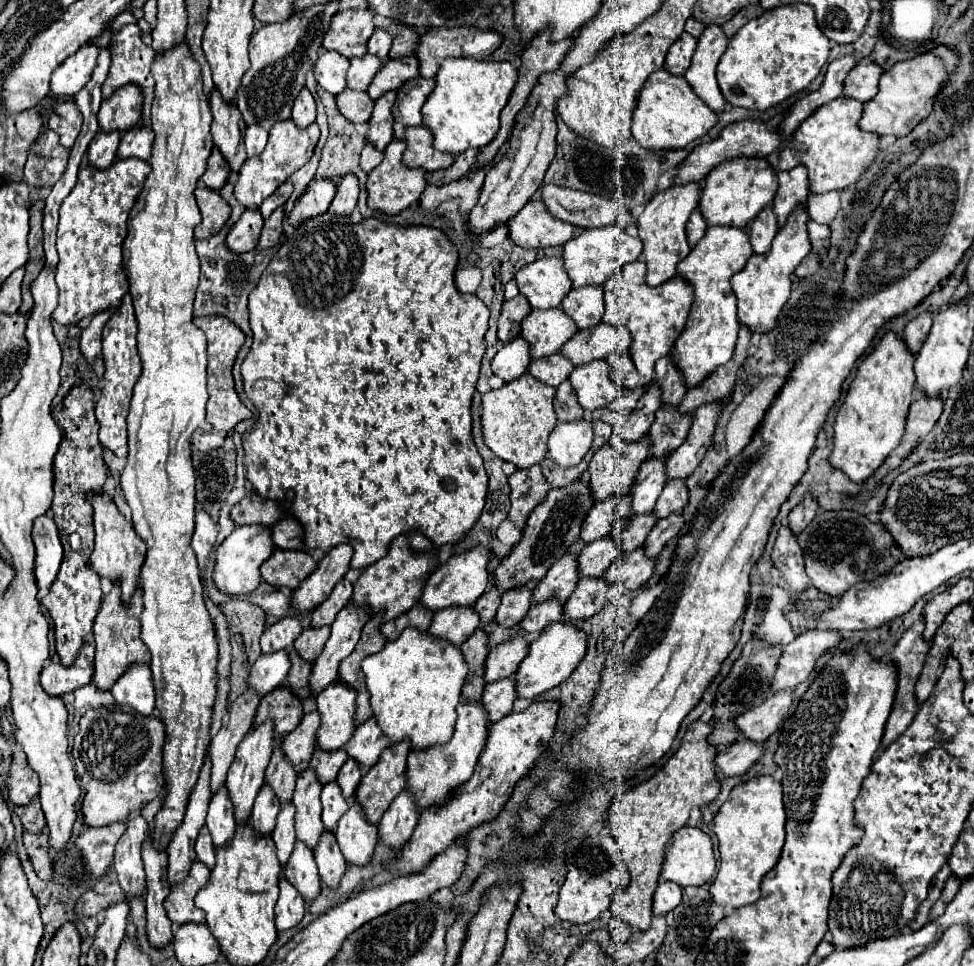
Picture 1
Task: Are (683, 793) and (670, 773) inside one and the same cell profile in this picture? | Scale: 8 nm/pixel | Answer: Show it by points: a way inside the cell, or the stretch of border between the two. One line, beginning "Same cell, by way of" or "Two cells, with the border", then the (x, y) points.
Same cell, by way of (680, 782)

